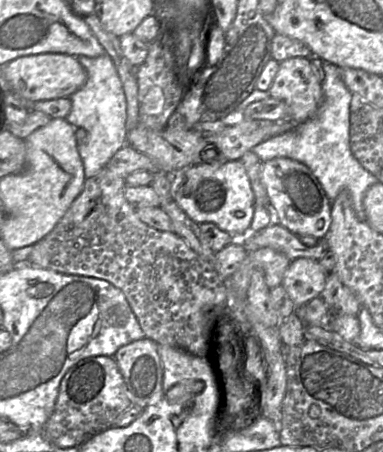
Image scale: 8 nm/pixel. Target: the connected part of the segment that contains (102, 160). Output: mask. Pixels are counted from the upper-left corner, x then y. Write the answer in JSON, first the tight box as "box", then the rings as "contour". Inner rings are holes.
{"box":[65,53,127,178],"contour":[[[105,53],[98,57],[74,56],[86,71],[84,85],[73,93],[71,111],[65,118],[74,128],[83,128],[87,135],[77,146],[83,162],[85,178],[91,178],[127,144],[127,101],[123,85],[112,59]]]}

